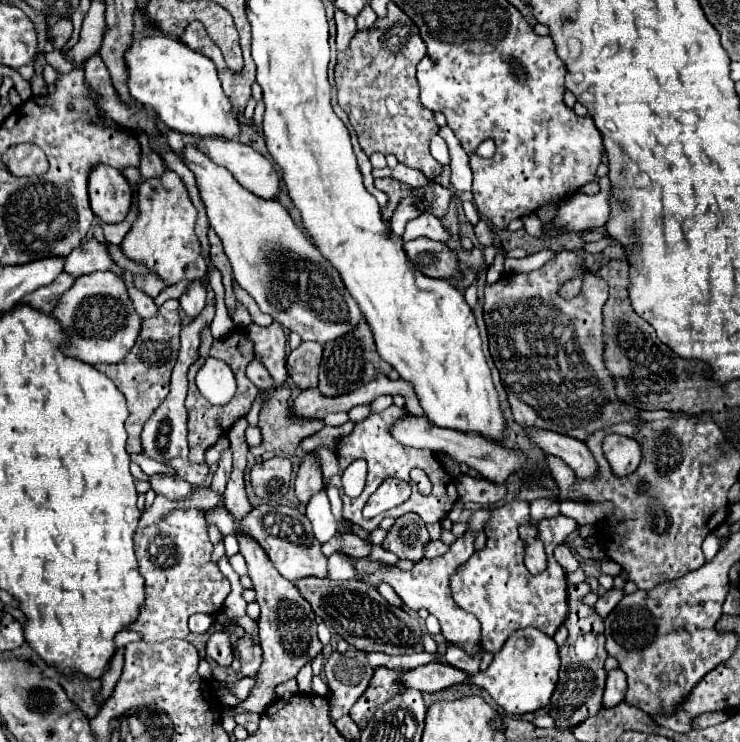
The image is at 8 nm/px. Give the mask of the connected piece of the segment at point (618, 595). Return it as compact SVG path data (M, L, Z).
M609 590L609 592L605 592L603 596L599 596L599 600L595 604L595 612L601 618L605 618L619 604L621 598L623 598L623 590Z

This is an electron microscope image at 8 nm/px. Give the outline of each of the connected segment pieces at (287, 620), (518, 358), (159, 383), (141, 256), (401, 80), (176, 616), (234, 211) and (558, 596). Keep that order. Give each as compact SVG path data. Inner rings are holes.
M239 532L237 542L239 542L239 552L247 560L249 578L255 584L257 602L261 606L259 644L261 644L261 650L263 650L263 664L257 672L257 682L251 690L251 696L245 702L241 702L236 706L233 714L235 712L249 712L249 710L261 714L277 699L276 686L295 678L305 664L313 662L317 658L317 654L321 654L323 644L317 638L315 614L313 614L309 602L299 594L295 584L285 580L275 570L275 566L271 564L269 556L263 552L263 548L259 546L257 540L251 540L251 536Z
M563 252L529 274L503 274L495 284L485 284L483 318L487 324L489 350L501 374L509 396L515 422L525 428L557 430L561 434L585 440L591 432L617 422L641 422L637 408L617 400L615 384L603 364L603 318L601 310L607 300L607 282L589 272L575 252ZM573 276L583 278L583 290L575 300L563 300L557 288Z
M167 300L163 306L159 306L157 316L143 320L141 324L141 332L139 332L139 340L135 342L135 348L127 354L127 358L119 364L99 364L99 372L103 372L109 380L113 380L113 384L123 392L125 400L127 400L127 408L129 408L129 418L127 418L127 452L143 452L141 446L141 430L143 424L147 422L147 418L153 414L155 406L159 406L167 392L169 392L169 376L171 376L171 368L177 360L177 352L179 352L179 302L177 300Z
M165 170L163 176L139 184L139 216L123 238L121 250L129 260L143 264L151 274L159 276L165 286L203 278L207 274L207 264L199 254L195 218L197 210L187 196L185 184L173 170Z
M393 2L385 18L363 32L357 32L347 50L337 54L335 84L339 106L347 112L359 144L367 156L373 152L393 154L401 164L413 166L429 180L441 174L441 164L429 154L429 138L437 134L433 114L421 106L417 92L415 66L425 56L425 44L419 28Z
M171 510L169 514L165 514L161 518L161 522L153 524L153 526L147 526L143 530L139 530L135 534L135 556L139 560L139 572L141 576L145 578L145 606L141 608L141 614L137 618L137 622L131 626L131 630L137 630L143 634L143 640L145 642L163 642L163 640L169 640L169 638L185 638L187 636L187 618L191 614L197 614L197 612L203 612L203 614L219 614L221 608L223 608L223 602L227 598L227 594L231 592L231 584L229 580L221 574L221 570L217 568L217 564L211 560L211 554L213 554L213 544L209 542L209 536L207 536L207 522L203 520L203 514L201 510L193 510L197 514L187 514L187 510Z
M191 142L181 148L181 160L195 174L209 228L223 242L223 250L233 266L233 280L257 302L261 312L269 314L275 322L283 324L291 332L297 332L303 340L313 340L319 344L335 340L359 324L361 310L353 296L347 292L339 272L321 256L311 238L301 232L301 228L291 220L289 212L277 200L263 200L245 190L227 168L217 166L203 150Z
M513 500L509 504L503 504L499 508L495 508L491 512L489 522L485 524L485 534L487 534L487 546L481 552L475 552L473 558L469 558L453 576L451 576L451 590L453 590L453 598L455 602L477 616L479 624L481 624L481 640L483 640L483 648L487 652L497 652L501 650L501 646L505 644L507 636L513 634L515 630L523 630L523 628L537 628L541 632L545 632L547 636L553 636L555 630L563 624L563 620L567 618L569 612L569 604L567 604L567 582L565 582L565 572L563 568L555 562L553 558L553 548L561 542L565 542L565 538L575 532L579 528L579 524L573 518L567 518L563 514L557 514L553 518L543 518L541 522L537 522L541 540L545 544L545 552L547 552L547 568L541 574L531 574L525 564L523 564L523 540L517 534L517 528L521 524L529 524L529 504L527 502L519 502Z

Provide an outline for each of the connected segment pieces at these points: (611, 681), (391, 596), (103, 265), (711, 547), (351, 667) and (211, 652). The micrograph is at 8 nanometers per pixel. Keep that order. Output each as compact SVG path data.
M621 668L607 672L607 686L605 686L605 694L603 694L603 708L617 706L623 700L625 692L627 692L625 672Z
M381 583L376 589L392 606L396 608L403 606L402 600L389 584Z
M93 238L93 240L83 242L79 248L75 248L75 252L71 252L71 256L65 258L63 272L79 278L79 276L91 274L95 270L109 270L111 266L113 266L113 260L107 252L107 246L99 244Z
M709 534L709 536L707 536L707 540L703 542L705 558L707 558L707 560L711 560L719 550L721 550L721 540L719 540L715 534Z
M349 648L345 654L333 652L323 664L323 672L327 678L327 686L333 692L329 700L329 716L331 724L335 724L335 720L349 714L351 706L367 690L369 680L373 676L373 668L369 666L365 652Z
M225 632L211 634L207 642L207 656L213 658L219 666L231 666L233 662L233 650L231 650L231 638Z

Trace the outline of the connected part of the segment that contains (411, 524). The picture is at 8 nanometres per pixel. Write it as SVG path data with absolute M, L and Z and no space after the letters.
M405 514L397 518L393 528L389 530L387 540L381 544L385 550L393 552L399 560L423 560L425 544L429 544L429 532L425 522L417 514Z

